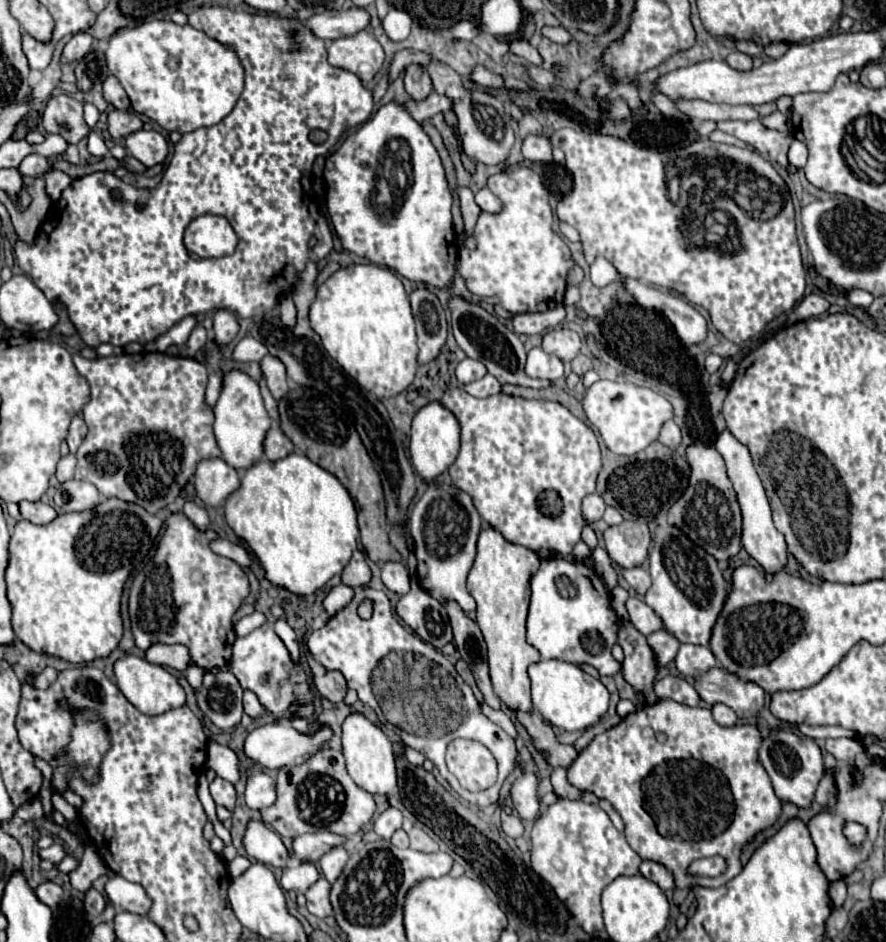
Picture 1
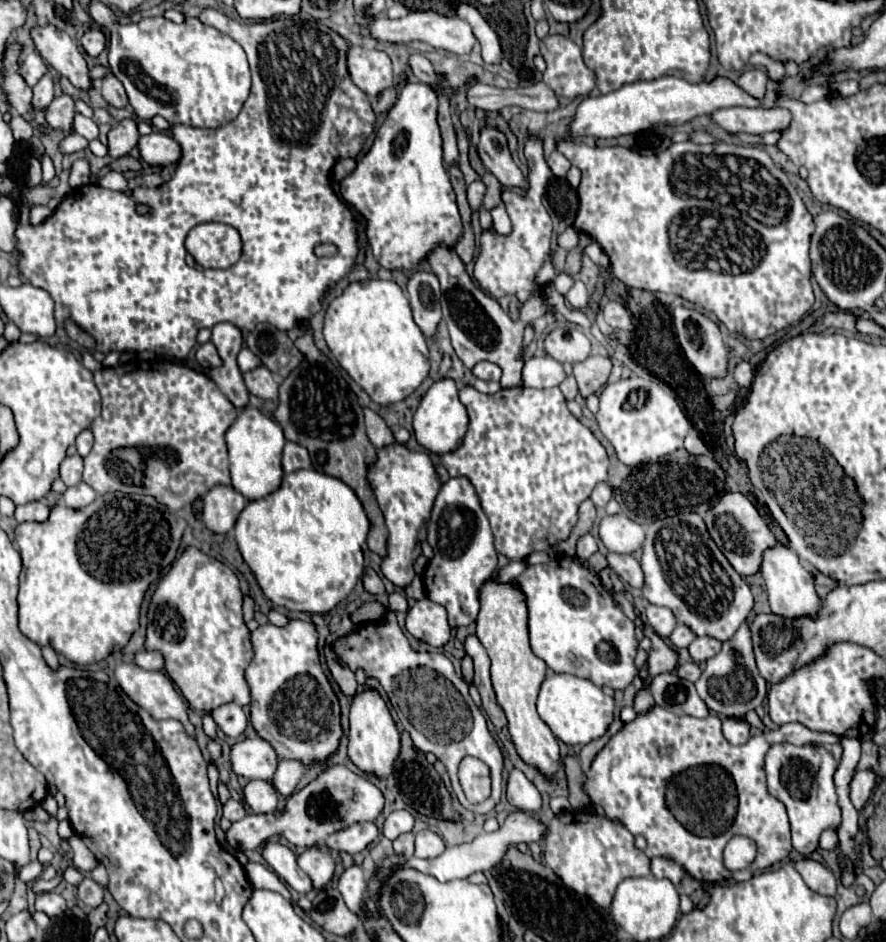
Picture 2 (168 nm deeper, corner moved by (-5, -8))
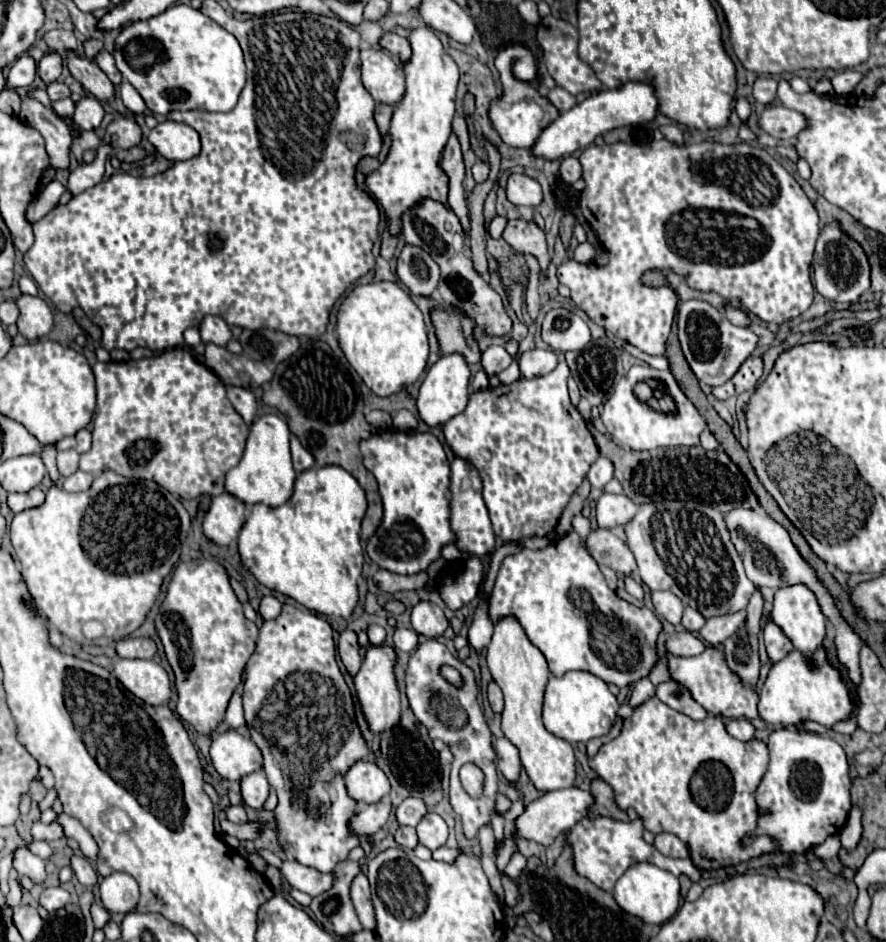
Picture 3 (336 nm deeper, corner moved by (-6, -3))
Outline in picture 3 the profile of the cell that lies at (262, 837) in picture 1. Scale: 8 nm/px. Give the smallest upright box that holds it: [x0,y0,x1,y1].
[280,858,332,896]

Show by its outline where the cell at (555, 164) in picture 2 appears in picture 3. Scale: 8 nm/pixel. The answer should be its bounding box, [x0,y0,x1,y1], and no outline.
[560,156,582,184]

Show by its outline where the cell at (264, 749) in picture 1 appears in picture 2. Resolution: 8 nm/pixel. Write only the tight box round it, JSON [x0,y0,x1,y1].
[229,737,277,781]

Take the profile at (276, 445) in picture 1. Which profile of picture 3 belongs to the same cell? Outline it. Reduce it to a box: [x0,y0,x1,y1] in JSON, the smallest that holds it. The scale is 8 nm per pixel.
[290,434,314,474]

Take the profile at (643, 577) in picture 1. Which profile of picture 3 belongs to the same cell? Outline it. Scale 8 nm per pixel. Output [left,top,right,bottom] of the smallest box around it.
[584,530,636,576]

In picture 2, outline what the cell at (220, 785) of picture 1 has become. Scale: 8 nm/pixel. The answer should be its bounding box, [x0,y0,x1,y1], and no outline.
[223,799,247,821]

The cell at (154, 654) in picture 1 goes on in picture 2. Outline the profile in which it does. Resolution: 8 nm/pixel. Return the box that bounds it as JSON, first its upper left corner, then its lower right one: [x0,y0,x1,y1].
[135,649,165,671]

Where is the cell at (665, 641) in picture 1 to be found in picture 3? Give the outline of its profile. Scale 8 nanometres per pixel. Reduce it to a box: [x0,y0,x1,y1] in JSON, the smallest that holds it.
[682,608,704,634]

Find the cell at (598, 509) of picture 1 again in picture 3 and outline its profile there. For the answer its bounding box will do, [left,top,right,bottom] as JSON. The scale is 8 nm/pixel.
[588,456,614,488]

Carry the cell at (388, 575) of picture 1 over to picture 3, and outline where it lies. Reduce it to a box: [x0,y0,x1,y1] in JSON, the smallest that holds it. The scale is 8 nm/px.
[360,430,454,574]

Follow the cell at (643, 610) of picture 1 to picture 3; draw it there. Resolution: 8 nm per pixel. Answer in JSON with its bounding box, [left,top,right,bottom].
[652,592,684,624]

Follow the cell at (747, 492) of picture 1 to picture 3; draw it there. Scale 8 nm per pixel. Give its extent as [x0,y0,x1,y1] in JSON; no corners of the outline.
[772,584,826,658]

